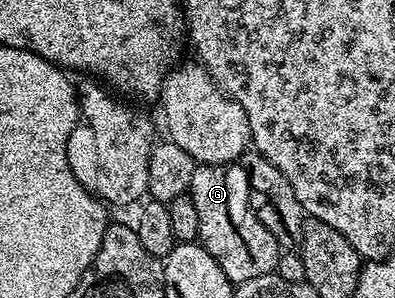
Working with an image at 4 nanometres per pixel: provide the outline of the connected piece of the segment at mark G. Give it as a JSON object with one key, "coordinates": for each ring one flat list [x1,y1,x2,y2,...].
{"coordinates":[[226,162,223,166,198,165,191,176,188,195,195,204,195,216,199,216,199,245,211,252,229,282,255,280,255,276,267,276,276,271,283,251,275,236,259,224,251,208,249,174,242,166,237,162]]}

